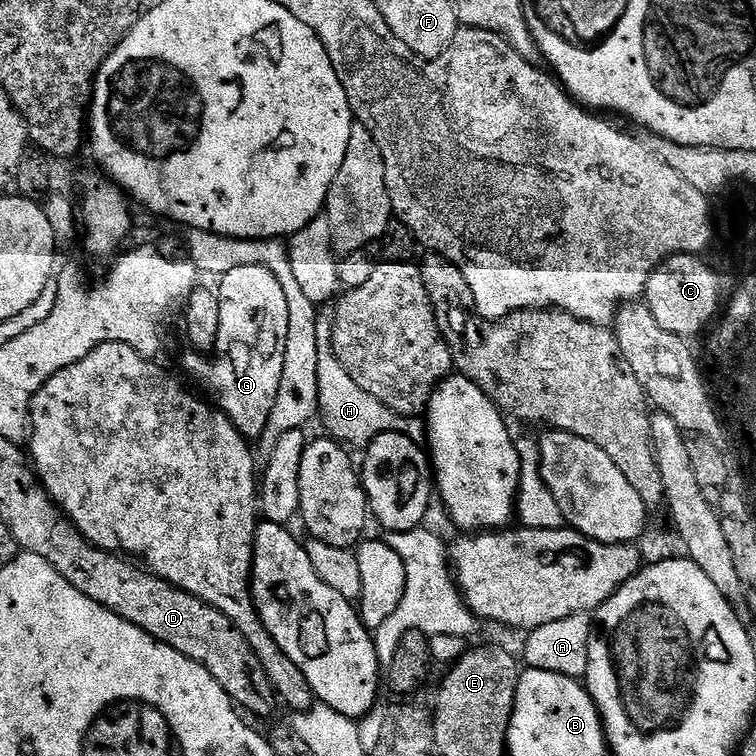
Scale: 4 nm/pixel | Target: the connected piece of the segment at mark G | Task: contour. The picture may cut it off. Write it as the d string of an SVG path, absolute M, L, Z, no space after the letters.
M262 266L230 270L219 277L218 283L222 322L213 360L208 364L207 355L188 350L184 368L194 379L204 380L205 386L212 391L215 407L228 415L245 438L259 438L266 430L282 382L290 306L286 306L286 293L278 278Z

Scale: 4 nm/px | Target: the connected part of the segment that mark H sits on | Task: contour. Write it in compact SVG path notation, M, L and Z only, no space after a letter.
M324 306L317 311L316 321L318 322L318 402L320 410L319 419L324 419L328 427L327 435L341 445L361 444L367 446L374 438L378 438L387 432L400 432L410 439L420 442L426 436L426 424L423 419L415 416L399 416L394 414L378 398L370 398L350 374L346 374L346 366L338 362L338 354L334 354L334 318L336 317L335 307Z

